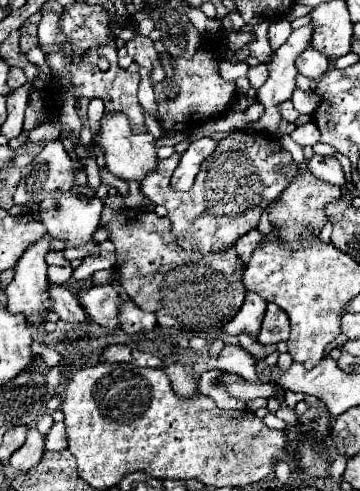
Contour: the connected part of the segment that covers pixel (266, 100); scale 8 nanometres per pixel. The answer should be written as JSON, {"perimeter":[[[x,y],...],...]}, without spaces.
{"perimeter":[[[306,24],[306,26],[298,28],[298,30],[294,30],[294,32],[290,34],[290,38],[288,38],[288,40],[276,50],[272,62],[268,64],[270,78],[268,78],[266,84],[258,90],[258,96],[256,96],[258,102],[266,108],[266,112],[264,112],[264,116],[262,116],[258,122],[246,126],[246,130],[268,132],[268,134],[276,134],[276,132],[278,132],[278,122],[282,120],[282,118],[280,118],[280,112],[278,112],[278,104],[282,104],[284,100],[288,100],[288,98],[292,96],[294,88],[296,88],[296,74],[298,74],[298,72],[296,72],[294,62],[296,62],[298,54],[302,54],[302,50],[306,50],[306,46],[310,46],[310,42],[312,42],[312,34],[314,34],[314,24]]]}

